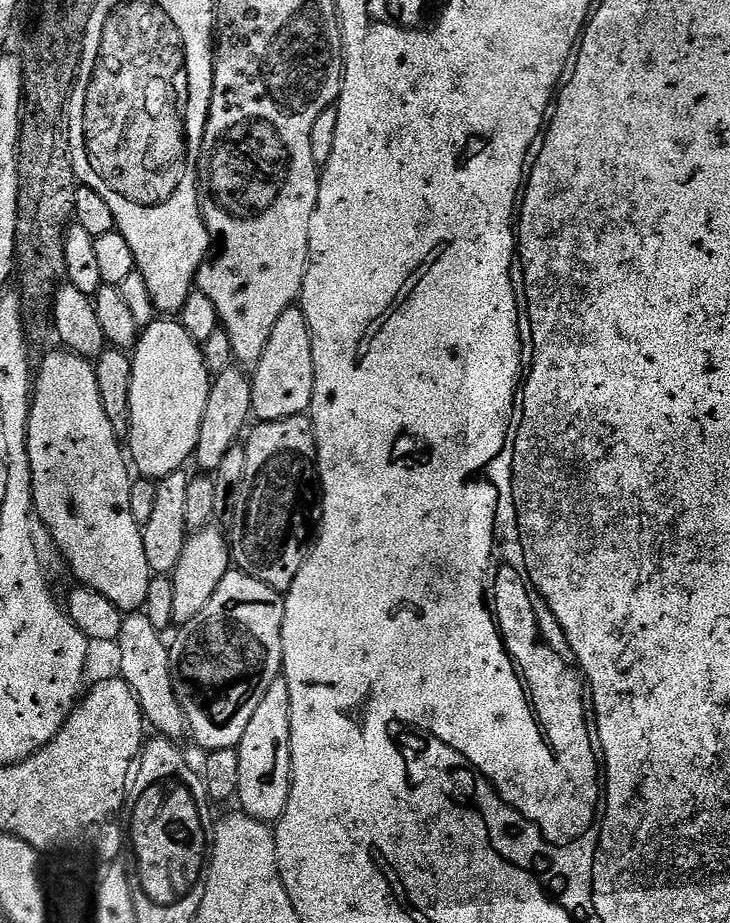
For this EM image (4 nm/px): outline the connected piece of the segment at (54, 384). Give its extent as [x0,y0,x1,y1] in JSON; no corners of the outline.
[28,351,154,614]

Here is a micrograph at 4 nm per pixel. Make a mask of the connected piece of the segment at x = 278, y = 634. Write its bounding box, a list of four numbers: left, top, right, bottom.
[168,570,284,748]

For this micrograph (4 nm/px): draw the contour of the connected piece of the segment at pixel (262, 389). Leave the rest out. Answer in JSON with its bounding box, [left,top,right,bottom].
[252,306,314,421]

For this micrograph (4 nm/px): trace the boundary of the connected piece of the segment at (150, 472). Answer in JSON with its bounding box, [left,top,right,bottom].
[126,318,213,482]

